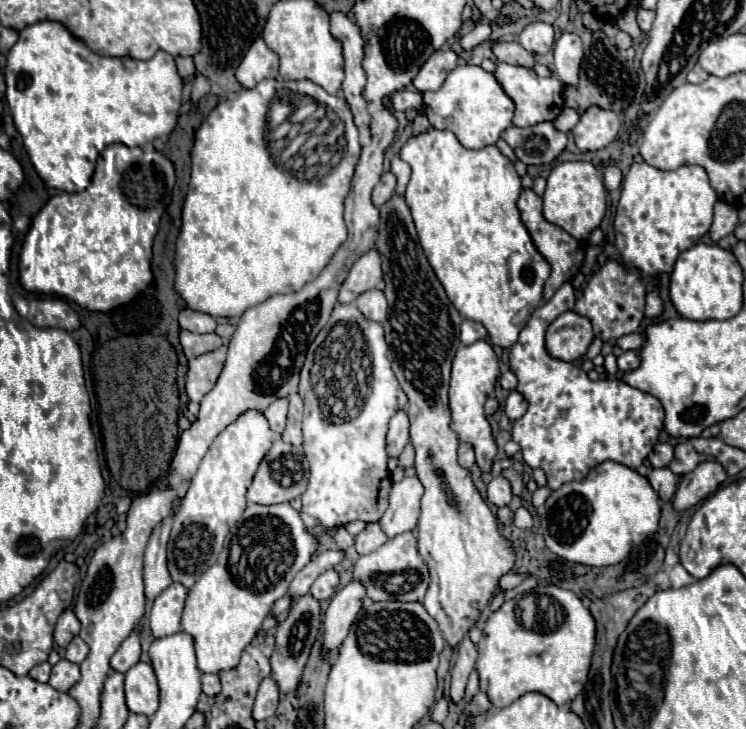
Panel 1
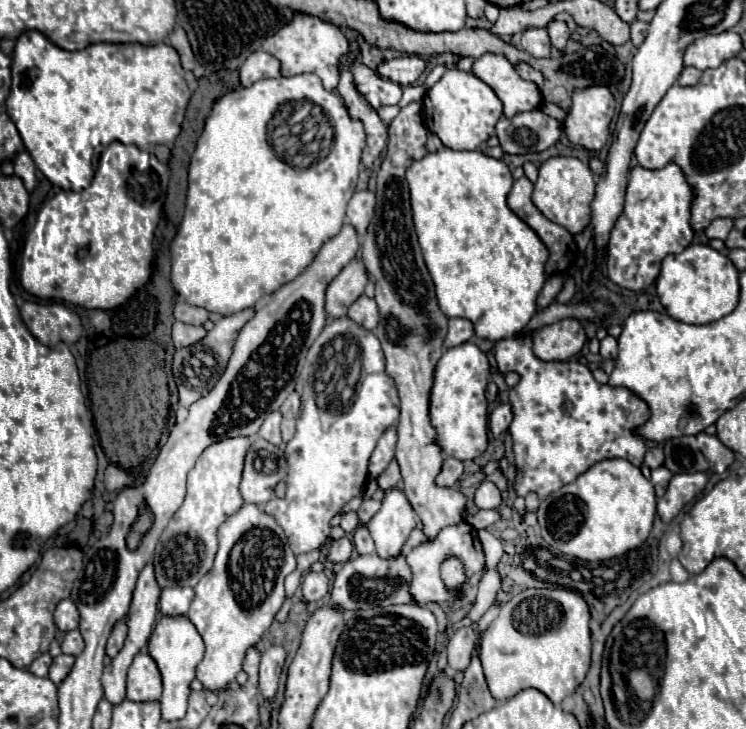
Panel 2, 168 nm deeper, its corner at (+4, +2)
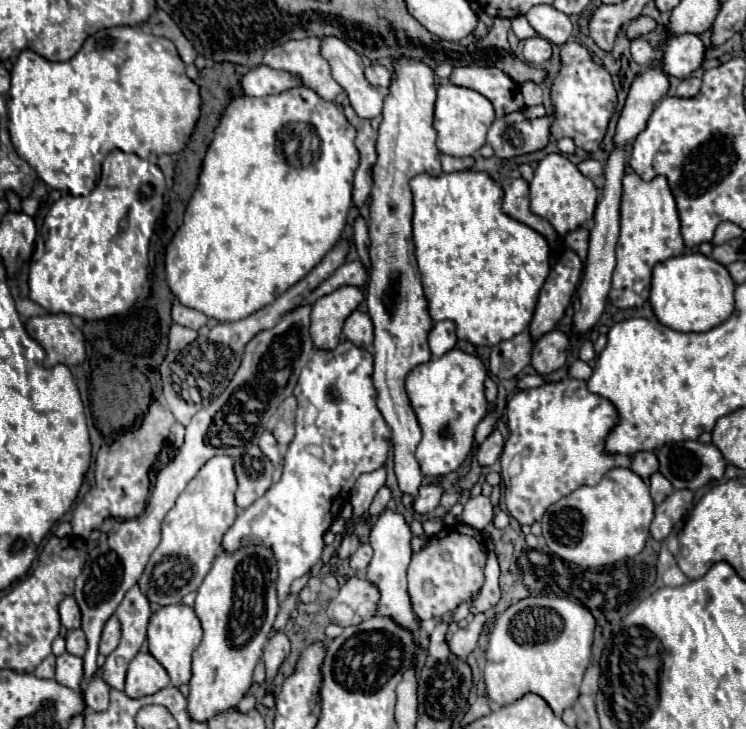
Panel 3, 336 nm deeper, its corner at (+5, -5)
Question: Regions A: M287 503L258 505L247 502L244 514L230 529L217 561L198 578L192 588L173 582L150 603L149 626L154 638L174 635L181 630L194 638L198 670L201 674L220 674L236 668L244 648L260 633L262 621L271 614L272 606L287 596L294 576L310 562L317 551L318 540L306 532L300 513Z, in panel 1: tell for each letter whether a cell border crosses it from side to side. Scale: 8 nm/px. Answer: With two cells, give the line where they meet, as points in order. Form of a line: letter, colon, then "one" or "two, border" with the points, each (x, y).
A: two, border (189, 588), (180, 618), (182, 629)

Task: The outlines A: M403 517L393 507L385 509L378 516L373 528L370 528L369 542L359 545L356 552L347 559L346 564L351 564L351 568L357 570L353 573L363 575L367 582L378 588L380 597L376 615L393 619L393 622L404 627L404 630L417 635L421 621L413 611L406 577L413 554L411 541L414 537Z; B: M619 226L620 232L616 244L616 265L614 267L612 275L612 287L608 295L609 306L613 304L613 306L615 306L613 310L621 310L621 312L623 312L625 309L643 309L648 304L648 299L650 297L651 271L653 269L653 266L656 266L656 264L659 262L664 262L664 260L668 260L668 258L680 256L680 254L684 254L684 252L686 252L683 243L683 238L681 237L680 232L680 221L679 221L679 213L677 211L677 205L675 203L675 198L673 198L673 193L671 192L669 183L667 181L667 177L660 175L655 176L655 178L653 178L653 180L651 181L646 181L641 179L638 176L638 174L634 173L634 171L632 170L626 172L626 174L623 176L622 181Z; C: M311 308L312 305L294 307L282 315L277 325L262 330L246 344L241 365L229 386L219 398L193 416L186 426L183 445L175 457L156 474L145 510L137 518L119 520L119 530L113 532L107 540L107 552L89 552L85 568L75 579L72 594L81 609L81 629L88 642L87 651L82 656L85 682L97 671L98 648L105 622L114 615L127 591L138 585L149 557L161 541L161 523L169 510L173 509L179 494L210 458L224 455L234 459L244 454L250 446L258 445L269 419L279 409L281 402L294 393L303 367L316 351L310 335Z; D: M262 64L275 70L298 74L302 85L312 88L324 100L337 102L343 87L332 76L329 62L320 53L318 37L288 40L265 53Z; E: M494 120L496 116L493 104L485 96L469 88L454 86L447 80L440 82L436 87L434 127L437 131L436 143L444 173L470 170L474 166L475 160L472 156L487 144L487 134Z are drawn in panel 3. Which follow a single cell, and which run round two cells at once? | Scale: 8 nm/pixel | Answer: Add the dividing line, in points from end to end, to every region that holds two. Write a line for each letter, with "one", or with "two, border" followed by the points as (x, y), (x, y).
A: two, border (368, 542), (372, 555), (363, 574)
B: one
C: one
D: one
E: two, border (440, 154), (446, 153), (448, 155), (471, 157)

